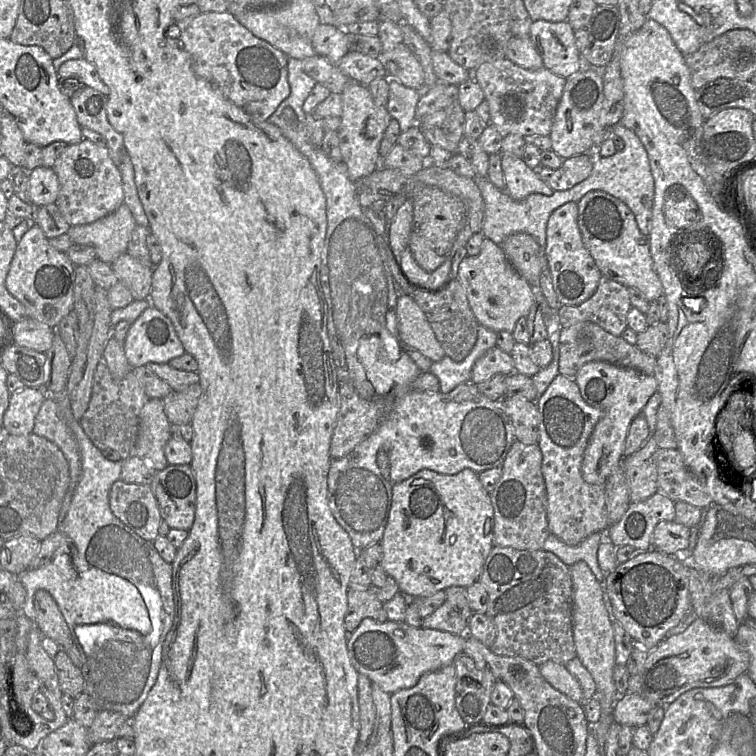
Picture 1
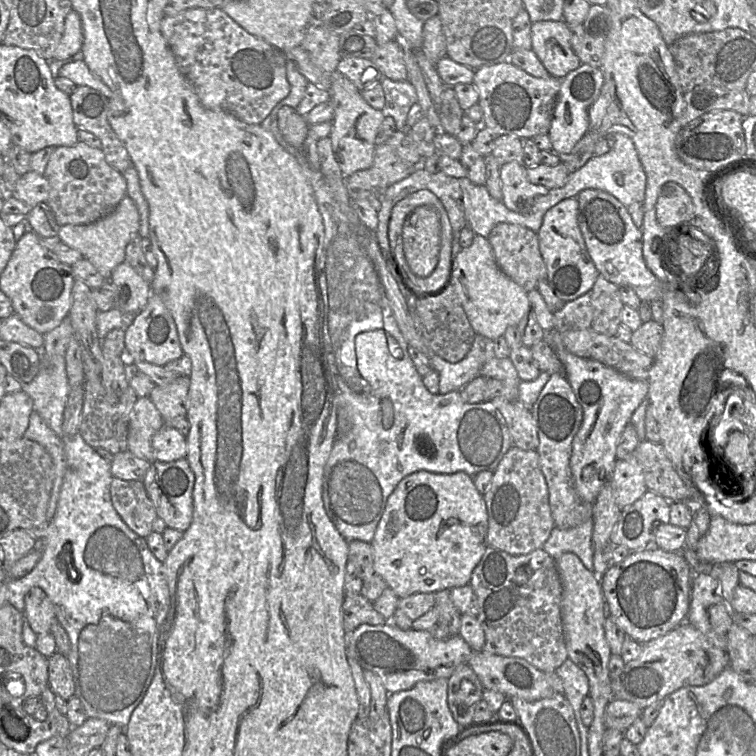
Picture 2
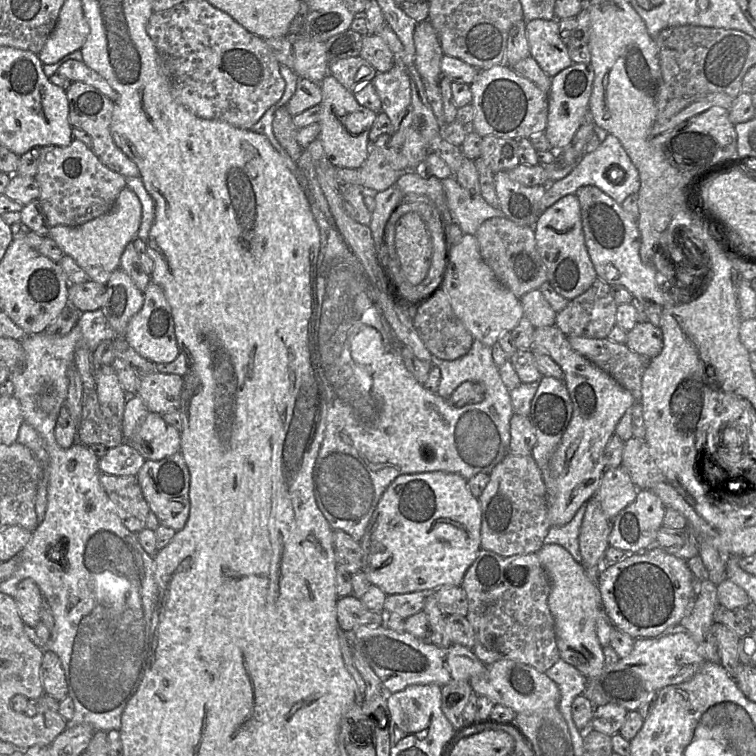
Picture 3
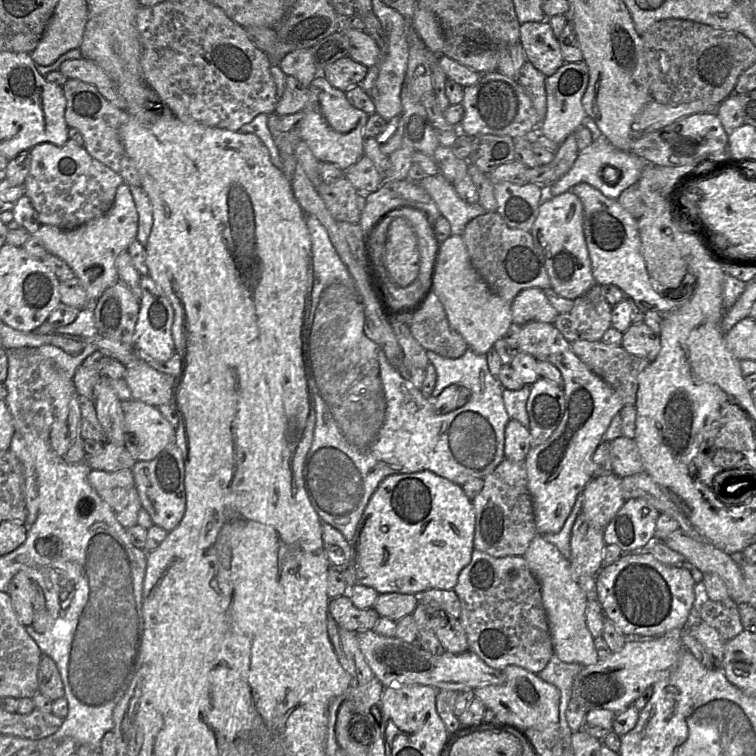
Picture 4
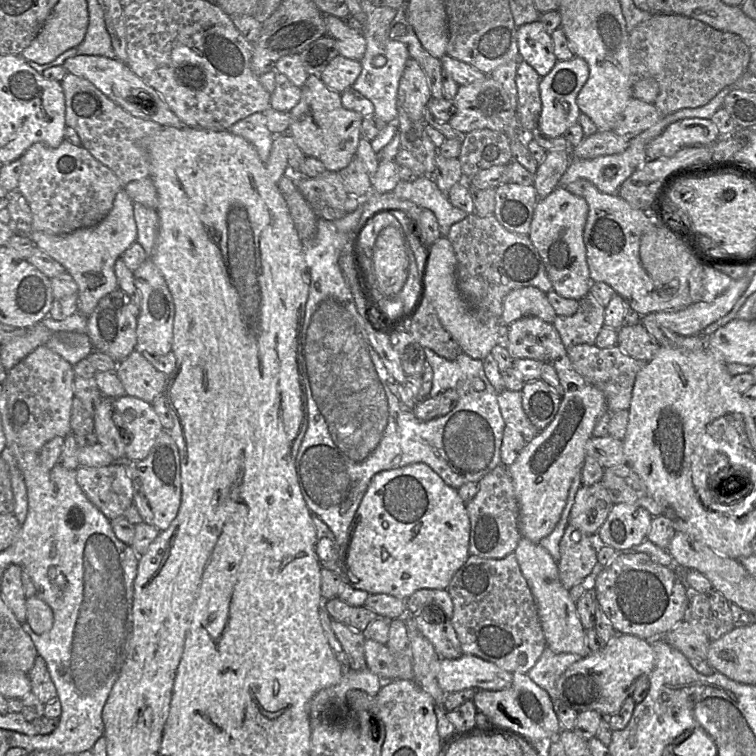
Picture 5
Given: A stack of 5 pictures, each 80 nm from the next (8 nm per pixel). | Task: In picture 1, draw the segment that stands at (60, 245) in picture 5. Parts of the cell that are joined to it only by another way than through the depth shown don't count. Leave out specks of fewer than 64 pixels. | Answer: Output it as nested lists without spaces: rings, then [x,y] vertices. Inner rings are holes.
[[[122,204],[115,212],[94,223],[70,226],[66,234],[74,245],[91,246],[97,259],[112,264],[127,251],[136,225],[128,206]]]

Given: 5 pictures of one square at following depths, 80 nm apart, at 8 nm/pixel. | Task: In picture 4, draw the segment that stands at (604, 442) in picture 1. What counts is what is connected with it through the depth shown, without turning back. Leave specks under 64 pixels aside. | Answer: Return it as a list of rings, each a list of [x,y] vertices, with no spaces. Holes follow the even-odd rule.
[[[530,321],[520,326],[518,352],[533,356],[537,361],[545,361],[558,368],[563,378],[565,395],[562,419],[552,435],[542,444],[530,448],[524,463],[528,477],[528,488],[532,496],[535,525],[538,535],[558,533],[570,515],[578,495],[593,479],[592,456],[604,441],[603,435],[614,416],[625,406],[620,396],[600,377],[593,373],[573,352],[571,344],[561,332],[550,323]]]

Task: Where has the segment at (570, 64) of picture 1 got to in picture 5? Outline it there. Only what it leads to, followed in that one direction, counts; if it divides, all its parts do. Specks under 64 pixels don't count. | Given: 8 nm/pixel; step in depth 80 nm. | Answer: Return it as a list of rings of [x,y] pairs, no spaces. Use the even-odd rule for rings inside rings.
[[[540,21],[525,23],[516,29],[518,53],[521,61],[529,64],[541,78],[557,63],[551,35]]]

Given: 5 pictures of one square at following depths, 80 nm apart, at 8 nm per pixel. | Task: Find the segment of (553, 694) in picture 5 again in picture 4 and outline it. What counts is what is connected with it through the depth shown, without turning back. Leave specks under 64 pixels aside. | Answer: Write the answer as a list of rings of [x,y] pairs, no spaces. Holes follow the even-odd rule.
[[[554,654],[549,660],[546,667],[542,671],[537,673],[537,675],[542,680],[556,686],[560,690],[561,697],[560,697],[560,704],[559,704],[558,726],[559,726],[559,730],[561,733],[561,737],[562,737],[563,749],[564,749],[564,743],[571,745],[571,737],[572,737],[573,732],[568,726],[568,723],[566,720],[566,709],[567,709],[569,701],[571,700],[573,680],[575,676],[581,671],[581,669],[582,669],[582,665],[577,664],[577,663],[563,662]]]

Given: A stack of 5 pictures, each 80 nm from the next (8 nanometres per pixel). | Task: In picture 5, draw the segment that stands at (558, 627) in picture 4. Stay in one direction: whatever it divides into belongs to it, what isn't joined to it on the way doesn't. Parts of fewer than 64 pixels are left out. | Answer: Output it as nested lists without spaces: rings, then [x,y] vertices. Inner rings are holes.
[[[526,538],[520,540],[513,553],[534,597],[547,646],[555,653],[588,655],[591,651],[586,641],[586,630],[577,613],[576,603],[560,581],[557,562],[539,543]]]

